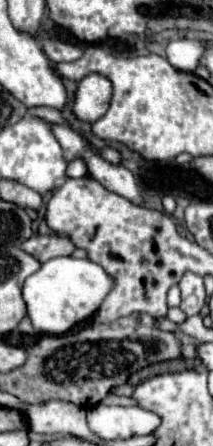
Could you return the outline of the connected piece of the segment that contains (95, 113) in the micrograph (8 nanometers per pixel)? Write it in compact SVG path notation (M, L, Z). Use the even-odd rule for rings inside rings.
M88 75L78 83L78 89L74 93L74 105L72 111L78 119L96 123L100 117L104 117L108 105L112 99L112 85L102 75Z

